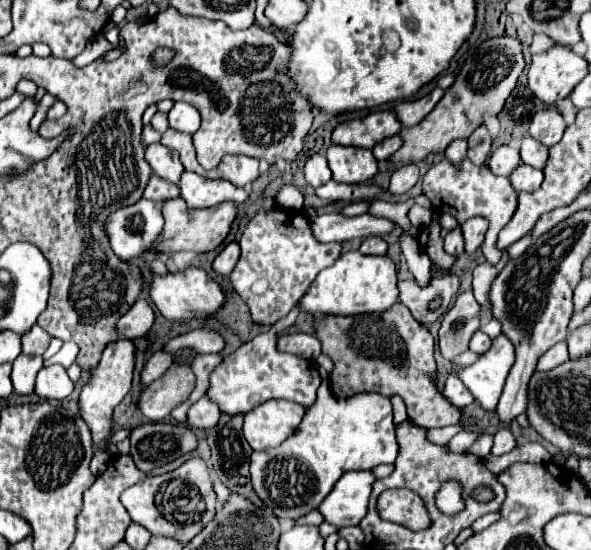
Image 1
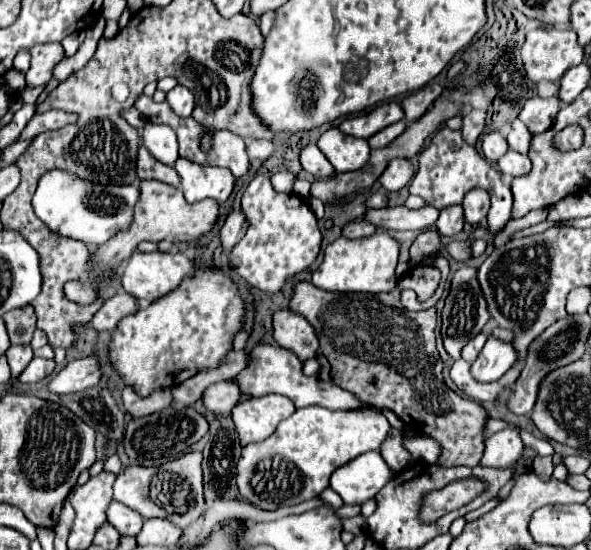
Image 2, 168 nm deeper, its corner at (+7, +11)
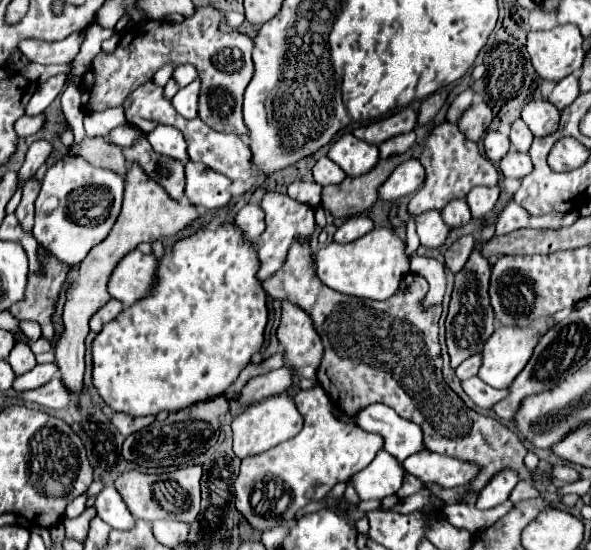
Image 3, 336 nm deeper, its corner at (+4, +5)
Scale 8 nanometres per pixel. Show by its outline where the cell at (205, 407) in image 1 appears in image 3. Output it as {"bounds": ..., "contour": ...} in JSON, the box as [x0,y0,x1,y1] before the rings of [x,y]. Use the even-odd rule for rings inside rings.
{"bounds":[236,366,292,406],"contour":[[[286,366],[278,368],[278,370],[272,370],[264,376],[250,378],[250,382],[246,382],[246,386],[240,390],[240,394],[236,398],[236,404],[238,406],[250,406],[250,404],[260,402],[268,396],[284,392],[290,384],[292,384],[292,370],[286,368]]]}

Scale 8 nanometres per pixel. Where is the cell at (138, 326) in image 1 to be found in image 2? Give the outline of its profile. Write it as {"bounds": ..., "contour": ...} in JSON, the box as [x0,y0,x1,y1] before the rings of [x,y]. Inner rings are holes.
{"bounds":[91,292,139,332],"contour":[[[119,292],[111,298],[107,298],[103,302],[103,306],[95,312],[95,316],[91,318],[91,326],[101,332],[101,330],[111,330],[117,326],[117,322],[129,314],[135,312],[135,308],[139,308],[137,300],[127,294],[127,292]]]}

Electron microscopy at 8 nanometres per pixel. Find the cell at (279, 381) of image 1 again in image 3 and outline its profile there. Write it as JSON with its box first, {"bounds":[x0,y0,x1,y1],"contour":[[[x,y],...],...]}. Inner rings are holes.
{"bounds":[332,402,424,462],"contour":[[[376,402],[350,416],[334,404],[332,412],[334,412],[334,416],[346,416],[346,418],[354,420],[366,432],[380,434],[386,440],[386,452],[392,454],[398,462],[402,462],[410,454],[424,448],[420,426],[410,420],[400,418],[390,406]]]}

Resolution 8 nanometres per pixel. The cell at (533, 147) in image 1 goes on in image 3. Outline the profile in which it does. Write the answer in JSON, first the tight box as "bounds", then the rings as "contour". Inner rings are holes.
{"bounds":[510,120,532,152],"contour":[[[516,120],[512,124],[512,132],[510,132],[510,144],[516,152],[528,152],[530,144],[532,144],[532,134],[528,130],[528,126],[522,120]]]}

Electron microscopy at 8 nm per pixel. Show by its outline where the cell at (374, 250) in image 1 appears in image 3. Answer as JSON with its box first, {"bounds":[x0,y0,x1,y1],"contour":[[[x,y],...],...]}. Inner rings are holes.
{"bounds":[334,216,374,244],"contour":[[[354,216],[354,218],[348,218],[334,234],[334,242],[340,242],[340,244],[348,244],[348,242],[354,242],[358,238],[362,238],[364,234],[368,234],[370,230],[374,228],[372,220],[368,216]]]}

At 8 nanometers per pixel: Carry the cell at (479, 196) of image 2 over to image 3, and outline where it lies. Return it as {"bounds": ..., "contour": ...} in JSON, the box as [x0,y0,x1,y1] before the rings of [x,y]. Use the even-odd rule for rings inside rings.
{"bounds":[466,186,500,220],"contour":[[[478,186],[478,188],[470,190],[470,194],[466,196],[466,202],[468,202],[468,206],[470,206],[472,218],[484,220],[484,218],[492,212],[492,208],[494,208],[494,204],[496,204],[496,200],[498,200],[498,194],[500,194],[498,186],[494,186],[494,188]]]}

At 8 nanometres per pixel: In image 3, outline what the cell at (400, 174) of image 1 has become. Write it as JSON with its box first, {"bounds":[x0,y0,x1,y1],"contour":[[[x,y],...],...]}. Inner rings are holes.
{"bounds":[378,158,424,200],"contour":[[[410,158],[396,166],[390,178],[380,186],[378,194],[382,200],[396,200],[414,194],[424,182],[424,168],[416,158]]]}

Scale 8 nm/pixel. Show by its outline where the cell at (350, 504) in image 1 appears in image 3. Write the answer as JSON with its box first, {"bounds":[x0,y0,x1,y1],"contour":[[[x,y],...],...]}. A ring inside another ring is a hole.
{"bounds":[350,450,404,500],"contour":[[[380,450],[376,458],[368,464],[368,468],[352,476],[350,484],[354,486],[360,500],[384,498],[400,490],[402,472],[404,472],[402,464],[398,464],[394,456],[386,454],[386,450]]]}

